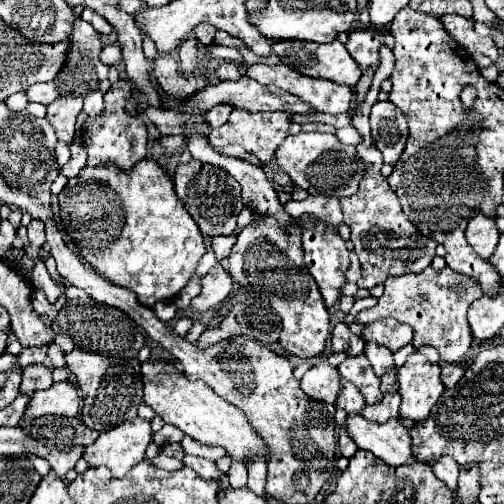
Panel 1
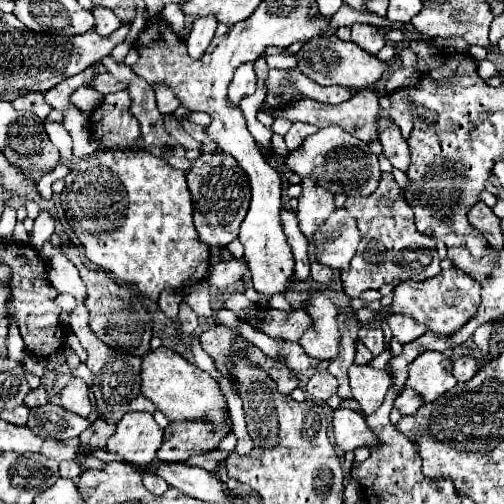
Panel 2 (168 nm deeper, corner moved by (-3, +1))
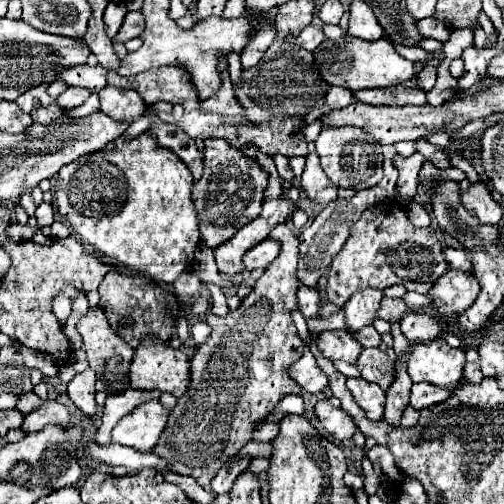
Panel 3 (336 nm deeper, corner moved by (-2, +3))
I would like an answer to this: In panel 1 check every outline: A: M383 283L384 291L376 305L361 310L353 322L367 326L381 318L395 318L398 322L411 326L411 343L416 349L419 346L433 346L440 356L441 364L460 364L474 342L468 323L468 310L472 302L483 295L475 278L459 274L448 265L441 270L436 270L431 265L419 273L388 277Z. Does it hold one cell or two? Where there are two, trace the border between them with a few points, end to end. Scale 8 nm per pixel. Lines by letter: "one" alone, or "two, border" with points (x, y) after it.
A: one

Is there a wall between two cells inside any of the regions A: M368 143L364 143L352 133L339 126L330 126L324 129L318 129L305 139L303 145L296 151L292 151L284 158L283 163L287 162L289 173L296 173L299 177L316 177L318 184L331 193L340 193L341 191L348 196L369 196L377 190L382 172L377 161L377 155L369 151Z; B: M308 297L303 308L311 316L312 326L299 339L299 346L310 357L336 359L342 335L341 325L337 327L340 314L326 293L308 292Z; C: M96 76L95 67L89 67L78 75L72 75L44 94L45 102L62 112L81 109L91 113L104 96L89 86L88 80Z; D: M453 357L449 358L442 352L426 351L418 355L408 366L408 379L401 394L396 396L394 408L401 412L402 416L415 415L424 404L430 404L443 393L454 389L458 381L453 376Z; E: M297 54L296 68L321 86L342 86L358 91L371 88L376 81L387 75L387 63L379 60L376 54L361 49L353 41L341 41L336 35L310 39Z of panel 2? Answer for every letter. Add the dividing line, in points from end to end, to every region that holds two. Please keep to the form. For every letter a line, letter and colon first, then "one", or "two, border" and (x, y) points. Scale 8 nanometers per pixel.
A: one
B: one
C: two, border (88, 85), (82, 84), (78, 86), (69, 95), (70, 102), (76, 107)
D: two, border (405, 388), (412, 388), (424, 403)
E: one

